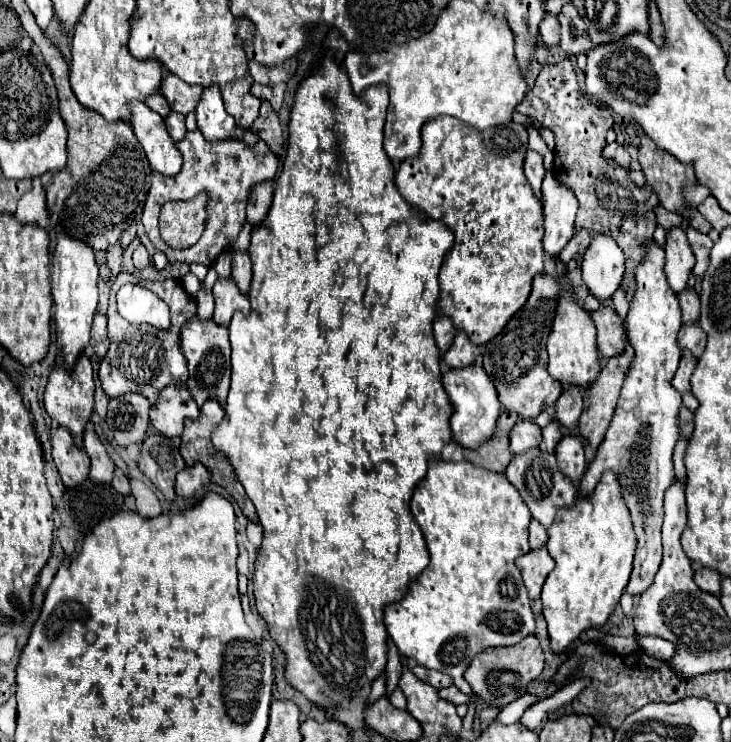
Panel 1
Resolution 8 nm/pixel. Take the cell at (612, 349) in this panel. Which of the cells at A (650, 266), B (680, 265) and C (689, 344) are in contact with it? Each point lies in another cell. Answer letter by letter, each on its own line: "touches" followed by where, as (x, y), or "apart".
A: touches (626, 331)
B: apart
C: apart

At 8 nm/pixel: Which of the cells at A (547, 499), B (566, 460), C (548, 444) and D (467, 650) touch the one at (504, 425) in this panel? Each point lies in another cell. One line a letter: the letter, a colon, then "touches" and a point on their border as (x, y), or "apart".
A: touches (508, 463)
B: apart
C: apart
D: touches (480, 466)

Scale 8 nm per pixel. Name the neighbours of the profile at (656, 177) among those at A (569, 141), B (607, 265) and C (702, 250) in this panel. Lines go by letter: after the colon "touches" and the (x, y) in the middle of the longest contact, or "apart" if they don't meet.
A: touches (654, 191)
B: apart
C: touches (696, 229)

